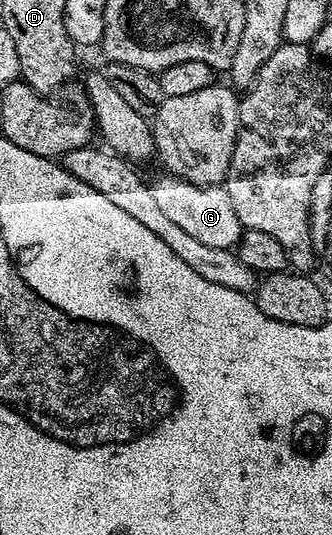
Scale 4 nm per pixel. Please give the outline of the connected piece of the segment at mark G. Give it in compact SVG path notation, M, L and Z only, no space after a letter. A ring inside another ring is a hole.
M163 175L151 182L154 199L160 209L182 231L187 231L198 239L198 243L206 243L206 247L222 247L232 249L240 244L242 226L238 215L234 215L234 206L230 204L230 195L220 185L195 185L183 181L181 177Z

